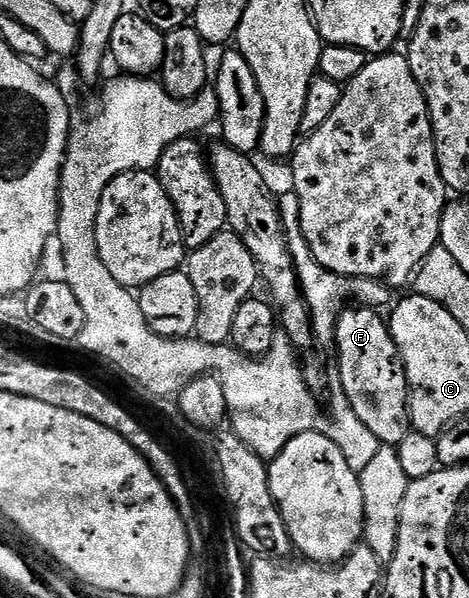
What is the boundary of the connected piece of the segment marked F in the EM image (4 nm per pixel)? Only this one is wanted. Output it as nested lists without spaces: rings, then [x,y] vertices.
[[[345,308],[340,312],[340,318],[336,322],[336,346],[335,365],[340,367],[342,385],[353,405],[358,419],[366,424],[374,432],[381,446],[397,447],[402,440],[406,440],[408,434],[413,433],[412,419],[408,416],[408,381],[404,366],[400,362],[400,353],[392,339],[392,333],[388,331],[388,323],[382,317],[379,318],[372,308]]]

